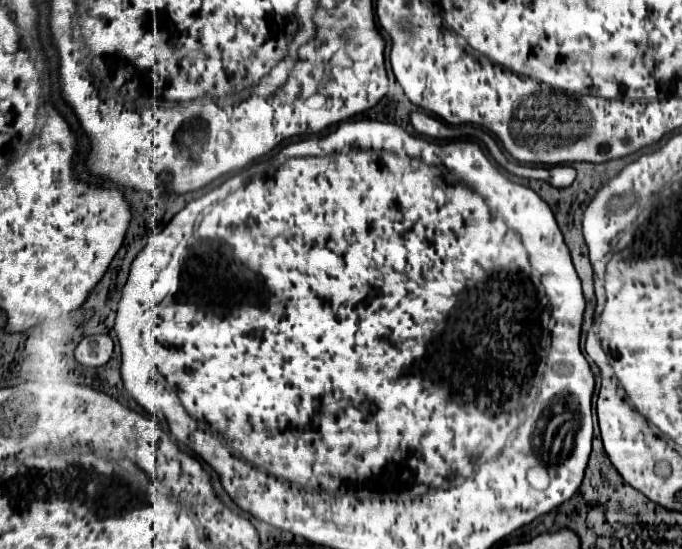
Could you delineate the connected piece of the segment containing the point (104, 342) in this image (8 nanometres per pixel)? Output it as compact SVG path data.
M91 335L85 337L77 349L75 359L85 367L101 367L113 355L113 339L109 335Z

